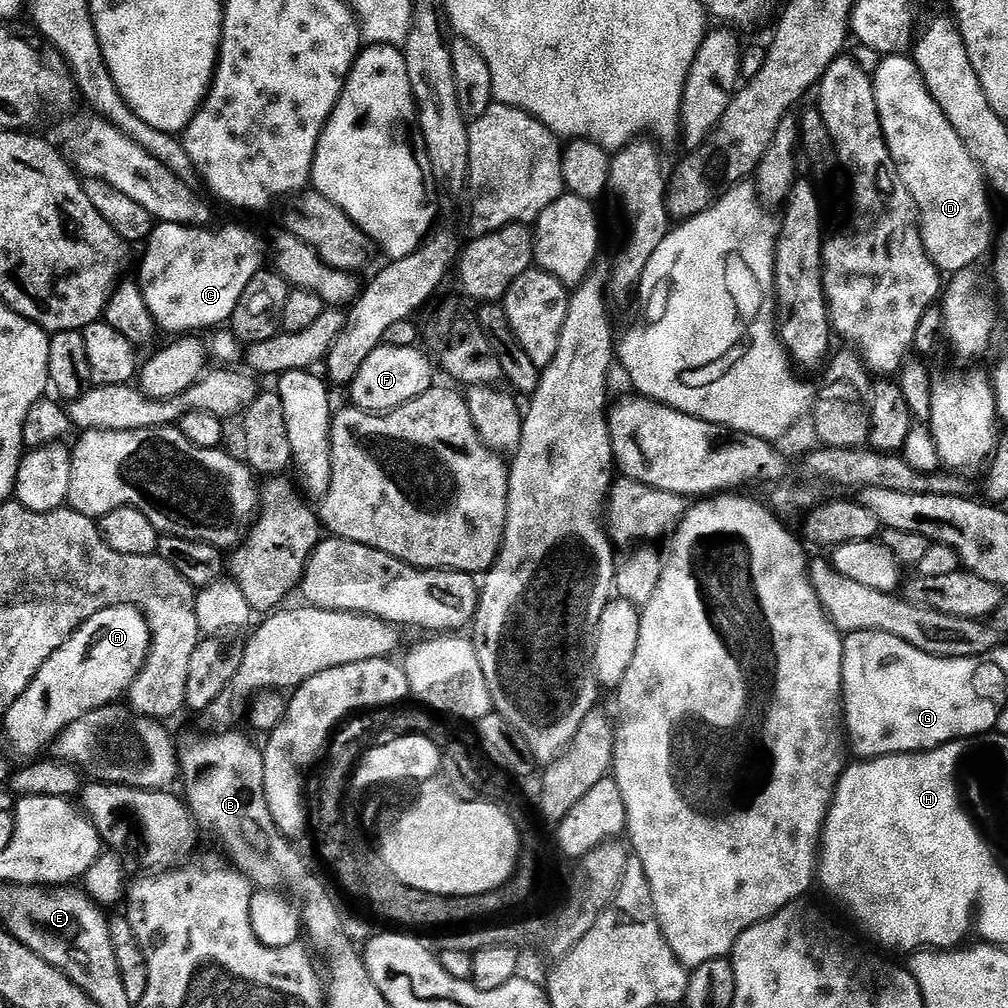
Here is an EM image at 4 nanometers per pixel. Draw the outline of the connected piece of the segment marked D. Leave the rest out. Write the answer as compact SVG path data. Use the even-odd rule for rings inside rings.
M897 54L885 56L879 62L881 64L877 66L872 76L872 86L878 104L880 126L884 141L888 145L894 171L916 203L920 233L926 250L937 268L944 274L961 272L979 265L979 260L987 252L989 255L993 251L994 237L998 232L998 224L992 221L992 204L988 201L990 189L985 178L974 158L970 158L966 146L962 146L962 138L954 134L954 126L946 122L946 114L938 110L938 102L930 98L915 59Z

